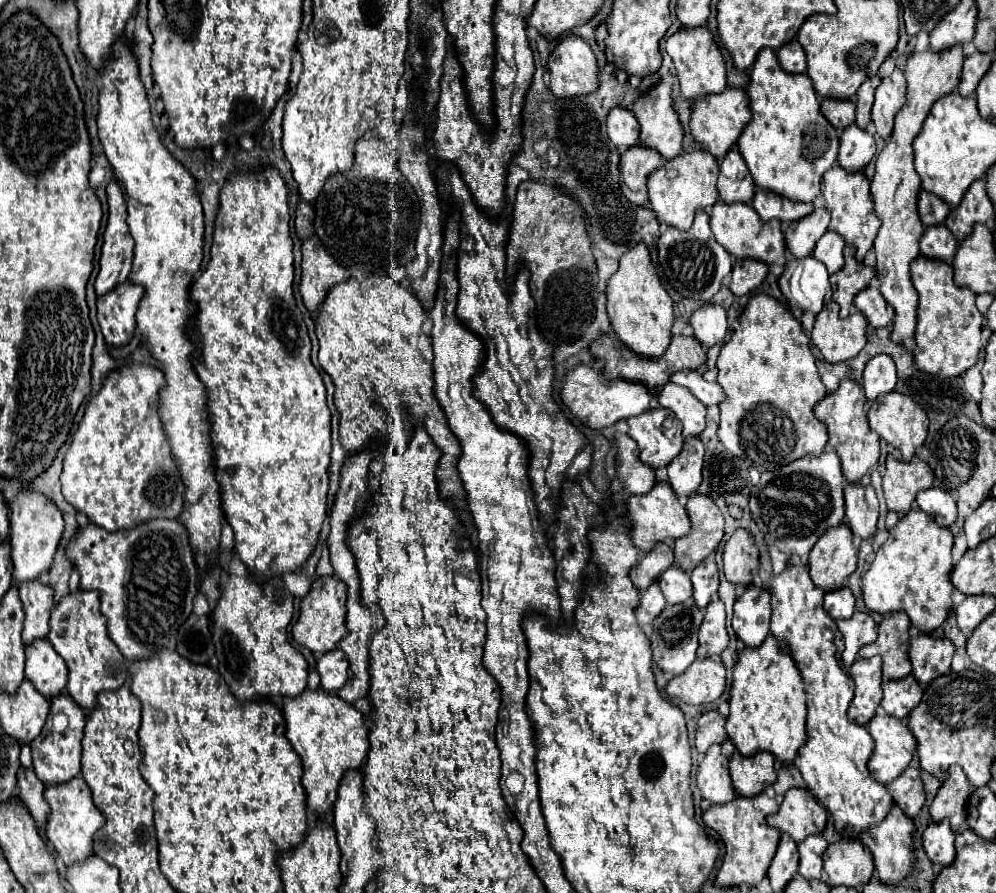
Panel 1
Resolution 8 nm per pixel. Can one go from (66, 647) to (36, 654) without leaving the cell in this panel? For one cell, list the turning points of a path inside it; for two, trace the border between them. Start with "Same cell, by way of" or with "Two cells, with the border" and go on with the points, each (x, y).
Two cells, with the border (47, 638), (55, 648), (55, 651), (63, 657), (67, 664), (68, 683), (65, 691)

